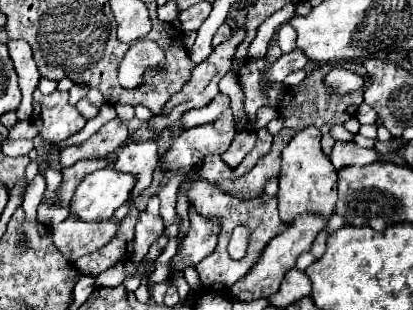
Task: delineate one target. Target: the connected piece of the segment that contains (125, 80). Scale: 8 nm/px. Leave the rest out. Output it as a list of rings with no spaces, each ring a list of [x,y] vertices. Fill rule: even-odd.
[[[142,39],[130,45],[124,61],[118,69],[118,80],[124,89],[133,89],[142,85],[144,73],[149,68],[162,68],[166,63],[165,54],[154,41]]]

